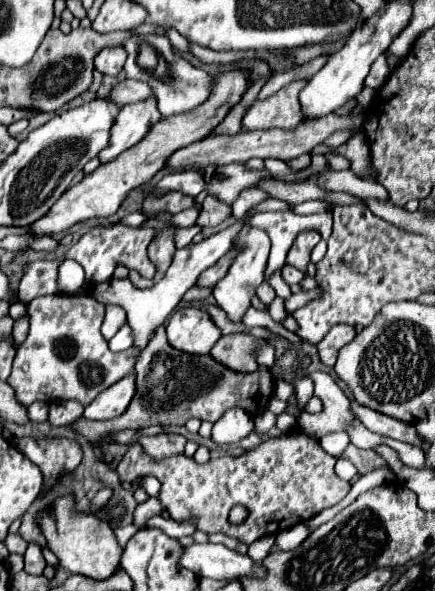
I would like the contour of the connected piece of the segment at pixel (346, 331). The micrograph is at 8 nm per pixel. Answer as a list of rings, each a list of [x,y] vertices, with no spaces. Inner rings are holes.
[[[339,323],[339,325],[331,327],[331,331],[317,343],[321,361],[323,361],[325,365],[333,367],[335,361],[337,361],[339,349],[341,349],[343,345],[347,345],[355,335],[357,335],[357,331],[355,331],[355,327],[351,327],[351,325]]]

